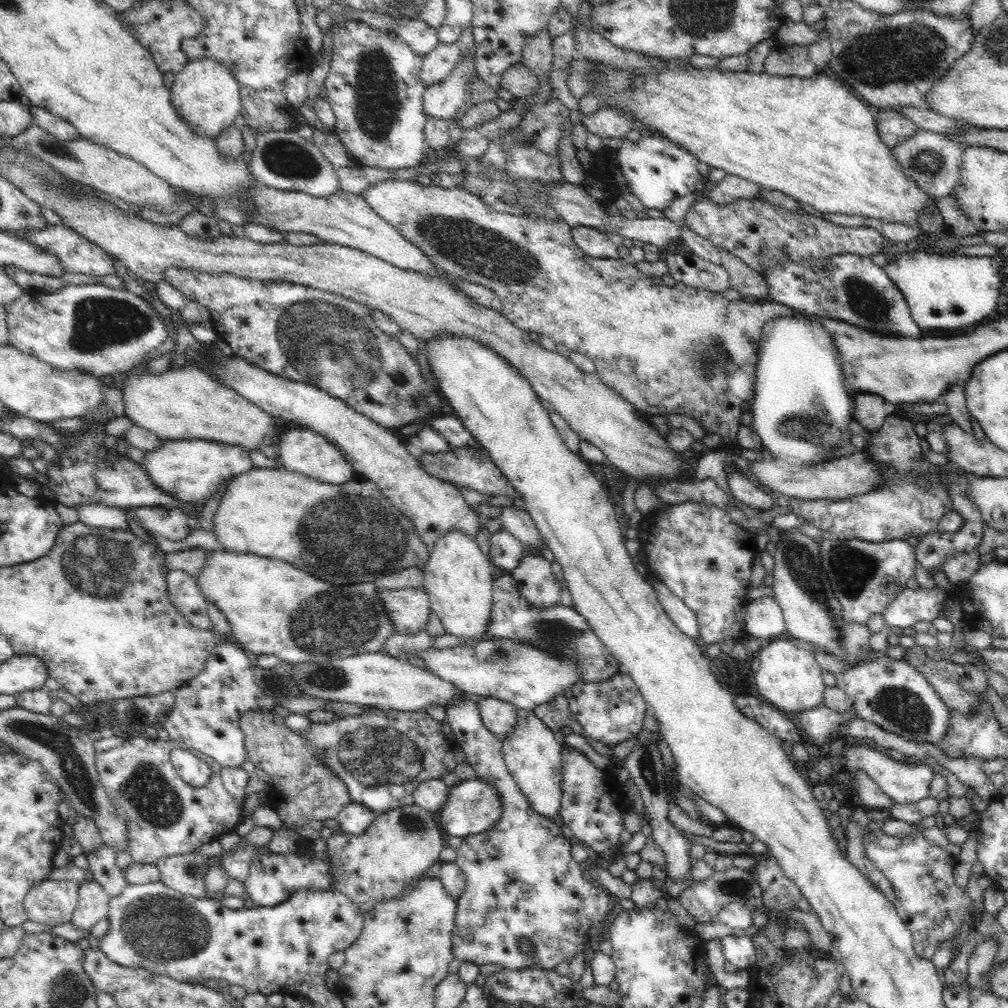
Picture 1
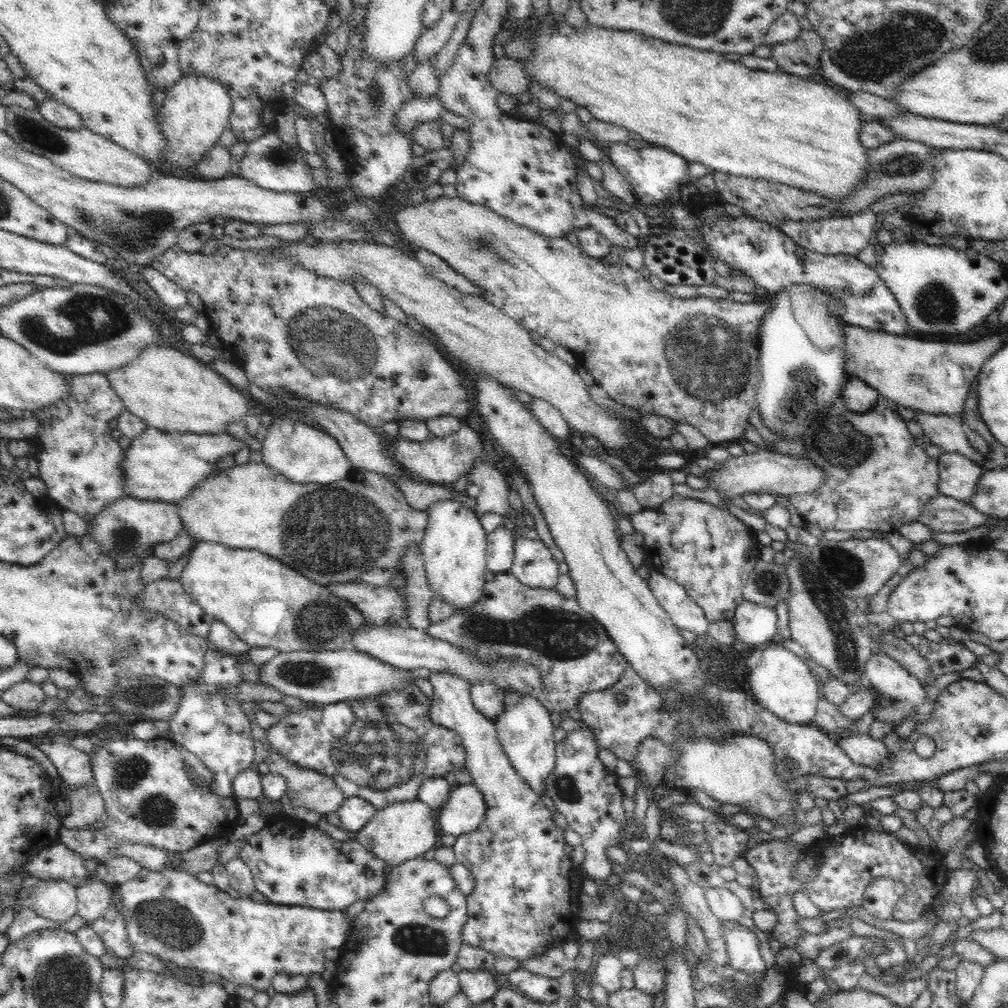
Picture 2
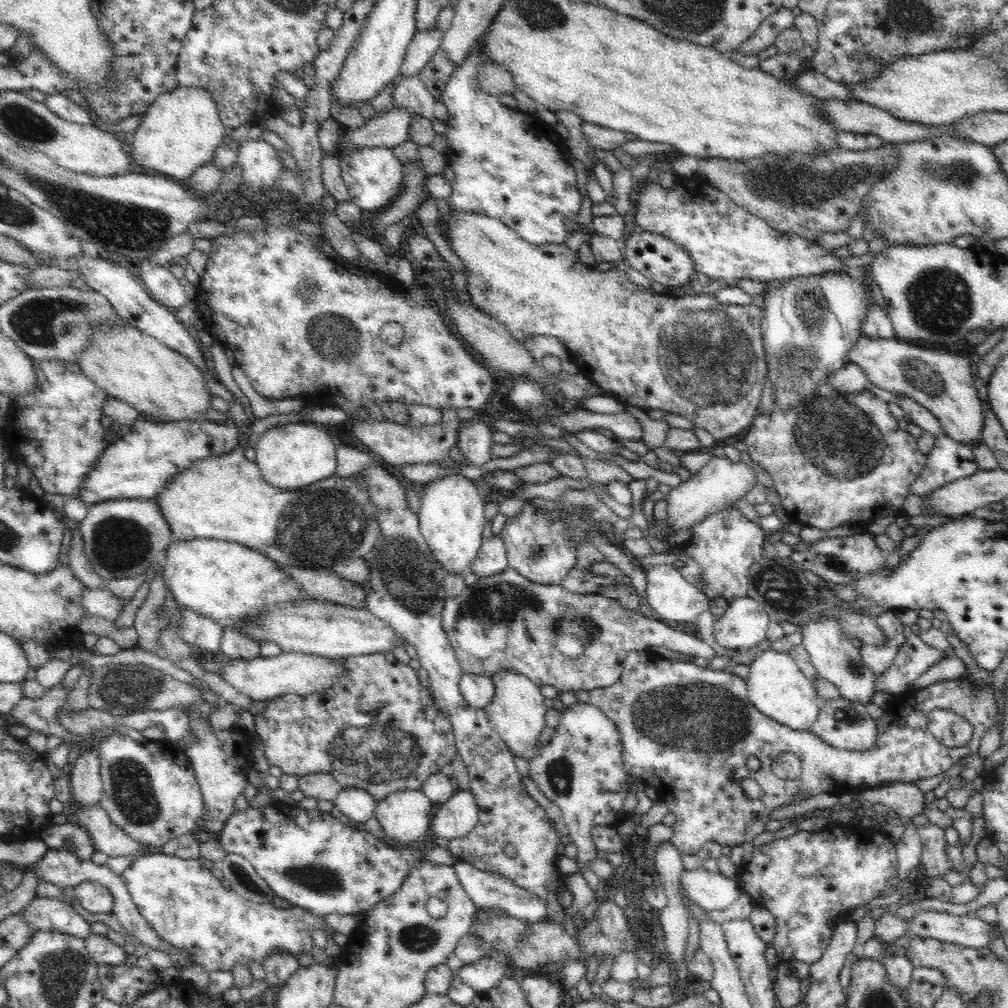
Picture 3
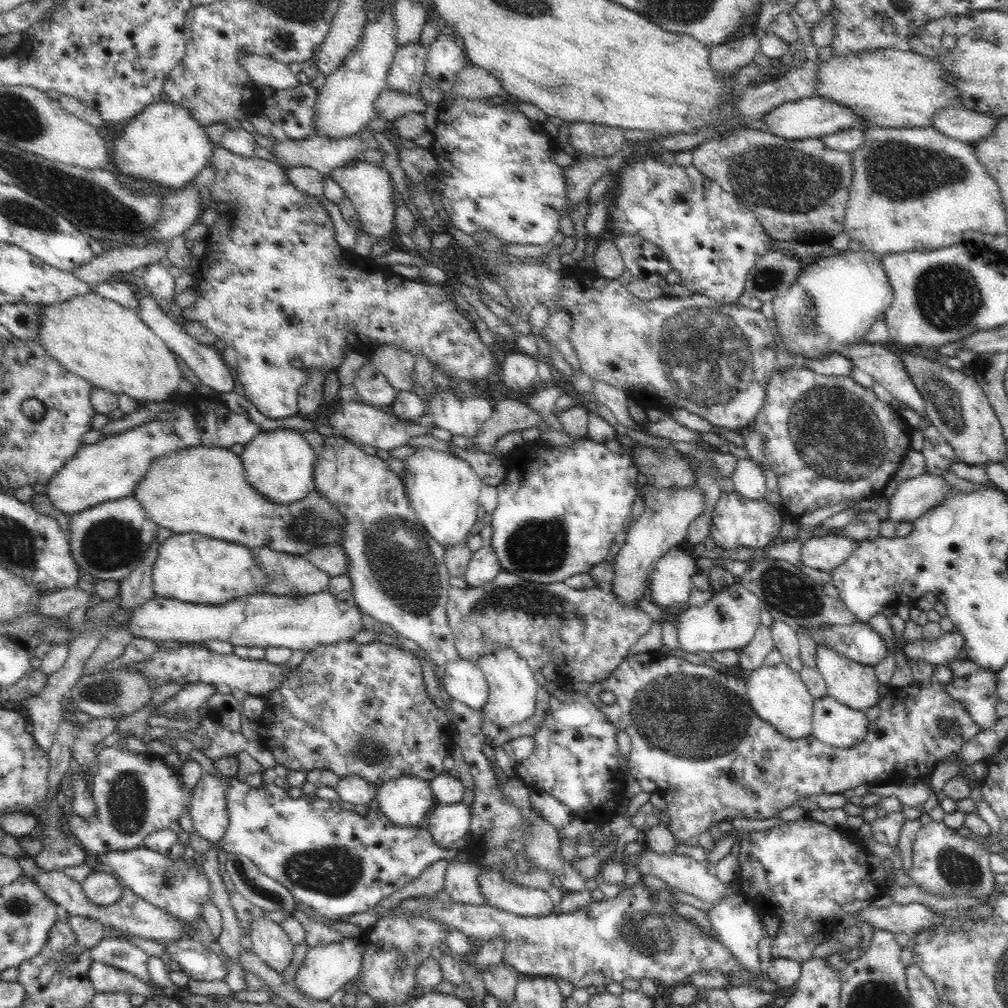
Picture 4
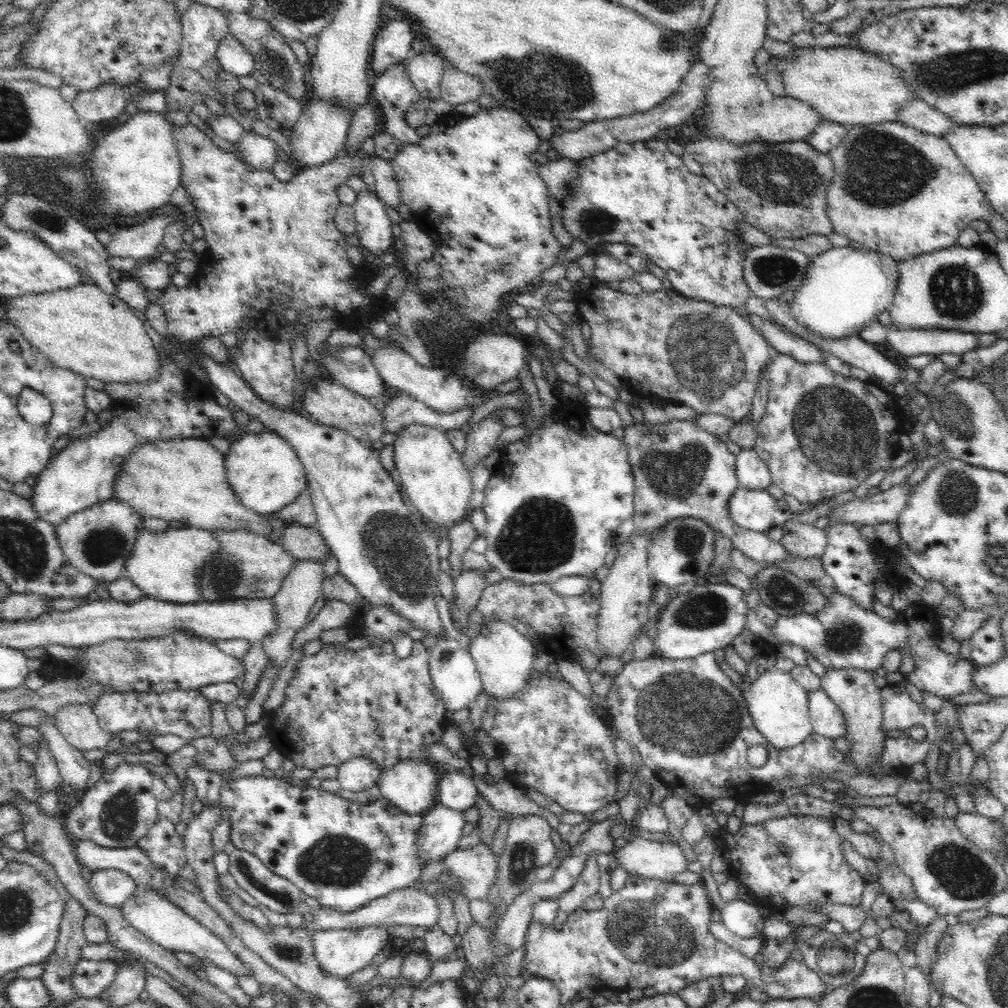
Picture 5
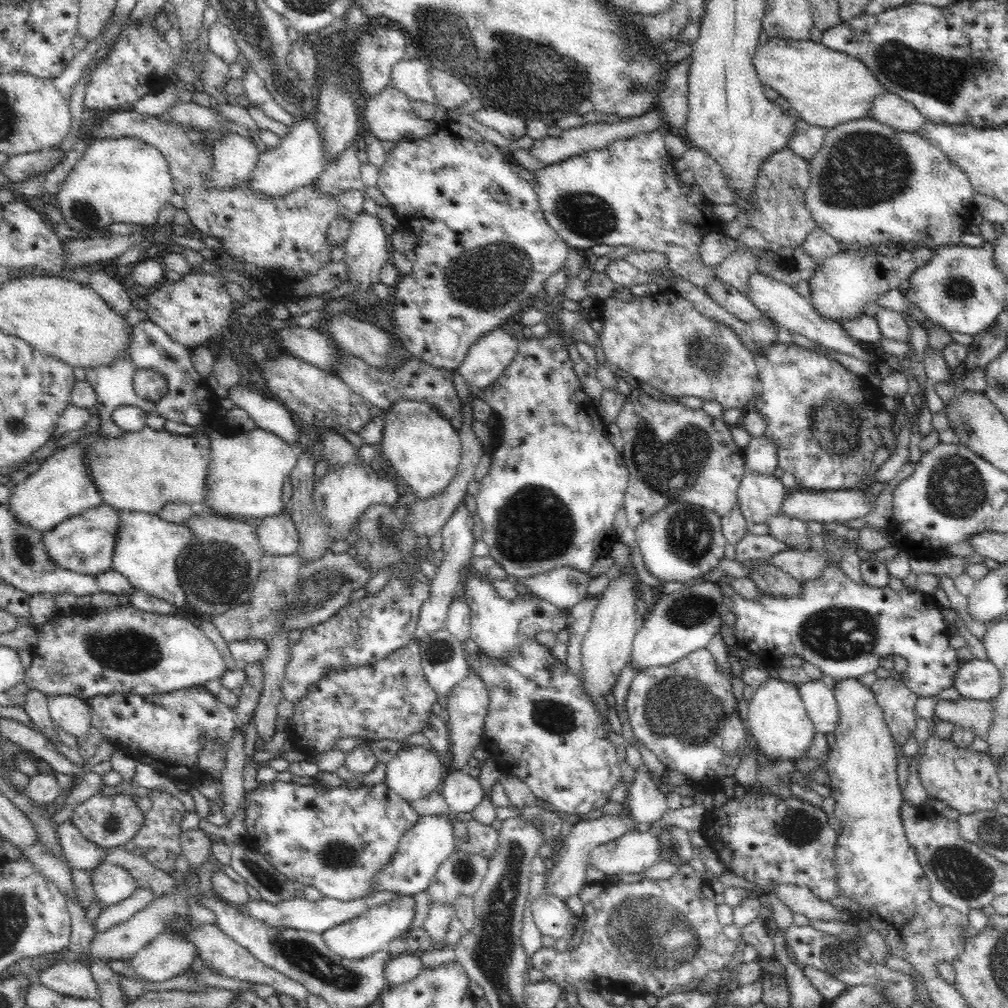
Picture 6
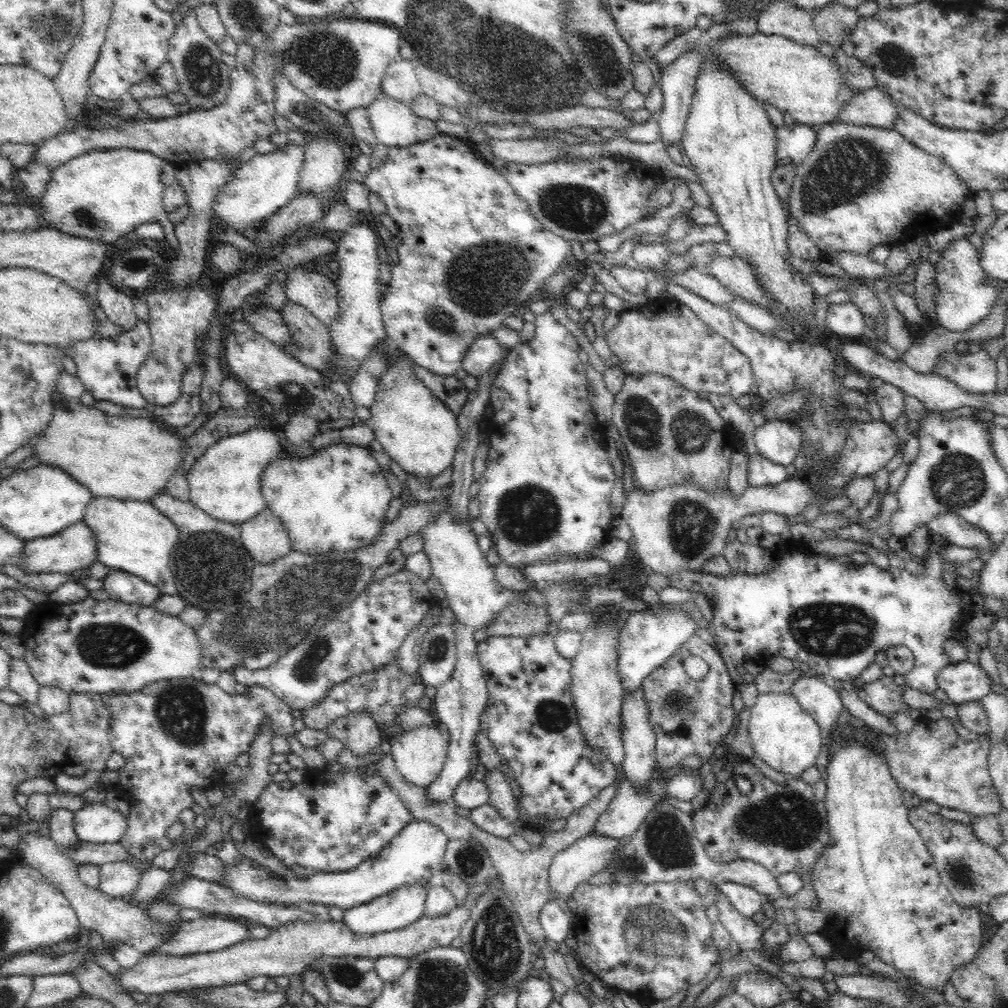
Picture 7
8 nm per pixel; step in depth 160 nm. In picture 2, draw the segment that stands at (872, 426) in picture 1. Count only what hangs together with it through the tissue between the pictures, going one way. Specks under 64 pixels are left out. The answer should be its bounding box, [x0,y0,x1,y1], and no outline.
[841,377,882,414]

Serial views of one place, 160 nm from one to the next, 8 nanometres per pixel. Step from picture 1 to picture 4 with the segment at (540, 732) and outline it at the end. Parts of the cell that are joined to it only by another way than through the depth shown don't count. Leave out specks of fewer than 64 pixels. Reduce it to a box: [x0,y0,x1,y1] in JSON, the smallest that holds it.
[479,648,538,731]

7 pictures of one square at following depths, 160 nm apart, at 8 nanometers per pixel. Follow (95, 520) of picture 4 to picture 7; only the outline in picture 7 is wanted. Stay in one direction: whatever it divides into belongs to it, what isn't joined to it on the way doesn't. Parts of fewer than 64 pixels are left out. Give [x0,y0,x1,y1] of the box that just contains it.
[21,519,98,574]

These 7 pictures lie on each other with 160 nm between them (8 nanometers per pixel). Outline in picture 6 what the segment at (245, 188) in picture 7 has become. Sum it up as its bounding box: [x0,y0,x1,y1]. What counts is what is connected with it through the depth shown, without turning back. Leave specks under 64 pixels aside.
[250,119,328,197]

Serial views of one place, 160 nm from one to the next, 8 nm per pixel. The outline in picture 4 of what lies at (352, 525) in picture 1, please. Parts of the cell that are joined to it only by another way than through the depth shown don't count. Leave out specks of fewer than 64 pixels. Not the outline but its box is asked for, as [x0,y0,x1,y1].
[134,448,347,556]

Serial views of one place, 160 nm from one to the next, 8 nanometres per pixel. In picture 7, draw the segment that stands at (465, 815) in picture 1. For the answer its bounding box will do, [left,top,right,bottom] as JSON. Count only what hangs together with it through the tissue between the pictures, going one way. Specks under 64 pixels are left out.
[225,821,449,911]

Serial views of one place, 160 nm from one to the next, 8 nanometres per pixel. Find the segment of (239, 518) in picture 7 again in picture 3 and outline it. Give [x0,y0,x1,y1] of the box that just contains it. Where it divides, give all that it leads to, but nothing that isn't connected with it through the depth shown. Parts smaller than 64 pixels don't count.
[255,422,337,491]

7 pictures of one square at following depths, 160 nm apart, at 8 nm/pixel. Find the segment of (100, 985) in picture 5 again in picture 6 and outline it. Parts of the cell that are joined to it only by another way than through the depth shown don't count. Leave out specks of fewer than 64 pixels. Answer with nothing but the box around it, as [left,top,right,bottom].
[36,957,98,1000]

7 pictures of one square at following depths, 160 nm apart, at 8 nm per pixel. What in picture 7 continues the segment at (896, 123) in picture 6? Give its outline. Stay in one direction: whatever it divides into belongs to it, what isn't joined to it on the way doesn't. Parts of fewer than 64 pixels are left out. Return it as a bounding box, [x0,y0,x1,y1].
[837,86,900,130]

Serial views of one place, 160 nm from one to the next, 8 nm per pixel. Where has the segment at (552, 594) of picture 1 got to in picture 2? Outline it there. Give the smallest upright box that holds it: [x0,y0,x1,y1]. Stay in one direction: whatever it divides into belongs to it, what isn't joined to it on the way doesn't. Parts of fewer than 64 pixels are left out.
[509,534,561,589]

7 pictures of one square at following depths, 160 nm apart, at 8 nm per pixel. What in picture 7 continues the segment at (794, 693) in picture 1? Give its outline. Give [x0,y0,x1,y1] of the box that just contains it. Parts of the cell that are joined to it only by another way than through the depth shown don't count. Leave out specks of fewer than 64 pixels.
[748,692,822,779]

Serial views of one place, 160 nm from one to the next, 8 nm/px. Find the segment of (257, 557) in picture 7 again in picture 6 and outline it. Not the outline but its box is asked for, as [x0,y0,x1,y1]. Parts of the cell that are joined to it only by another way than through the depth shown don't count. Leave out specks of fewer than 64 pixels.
[255,514,299,556]

